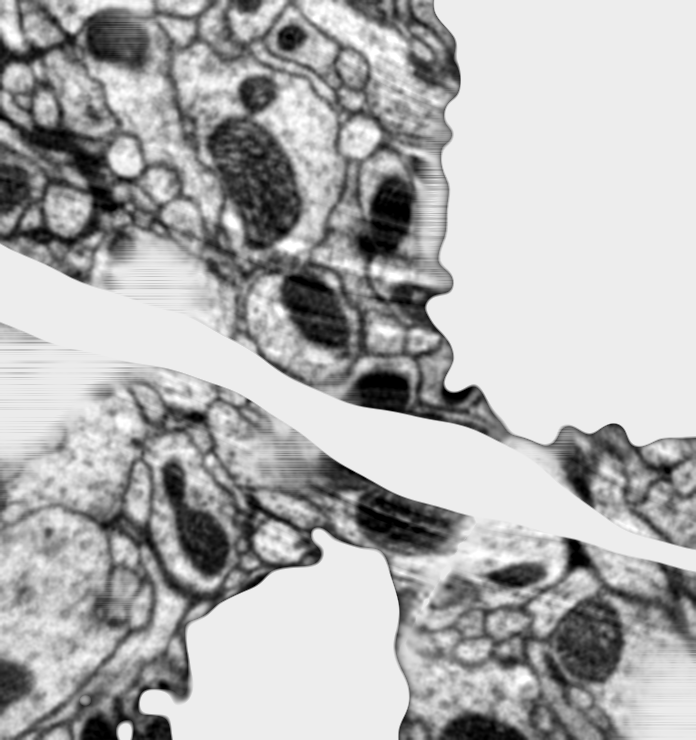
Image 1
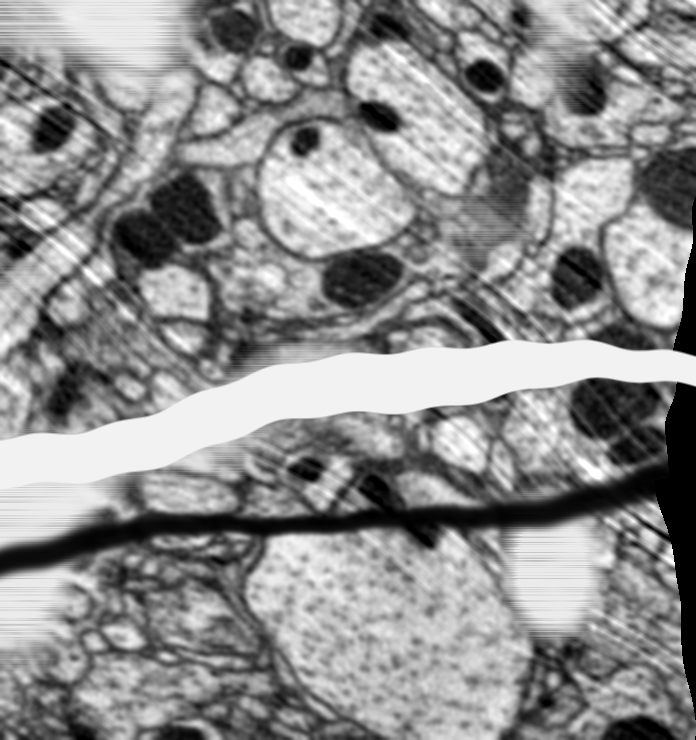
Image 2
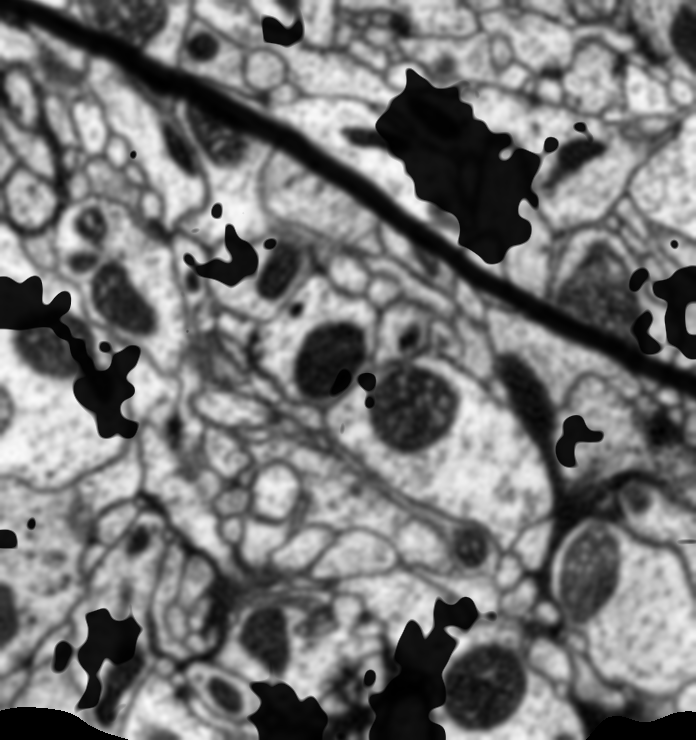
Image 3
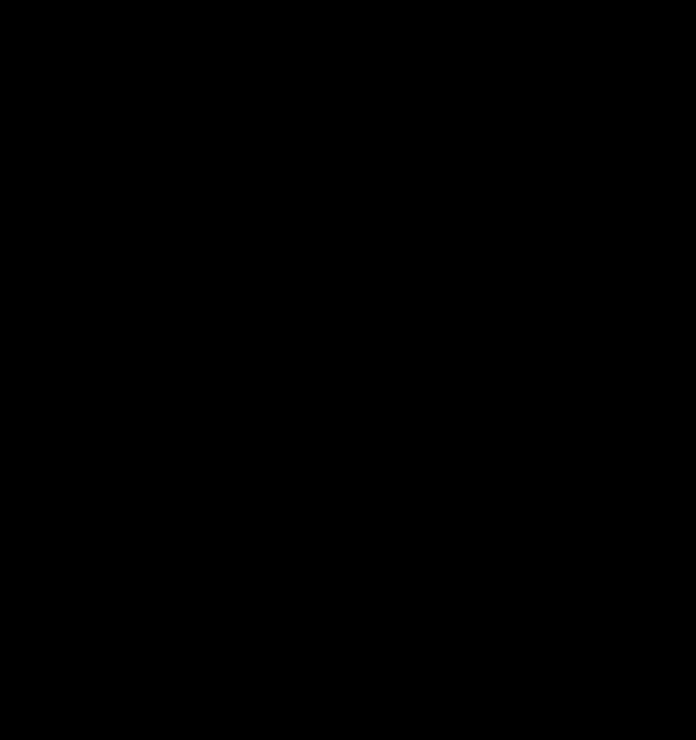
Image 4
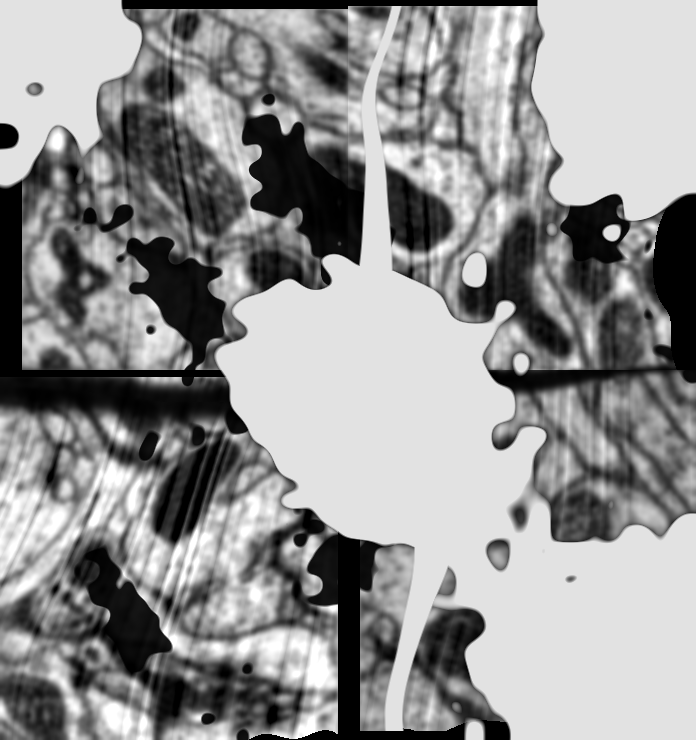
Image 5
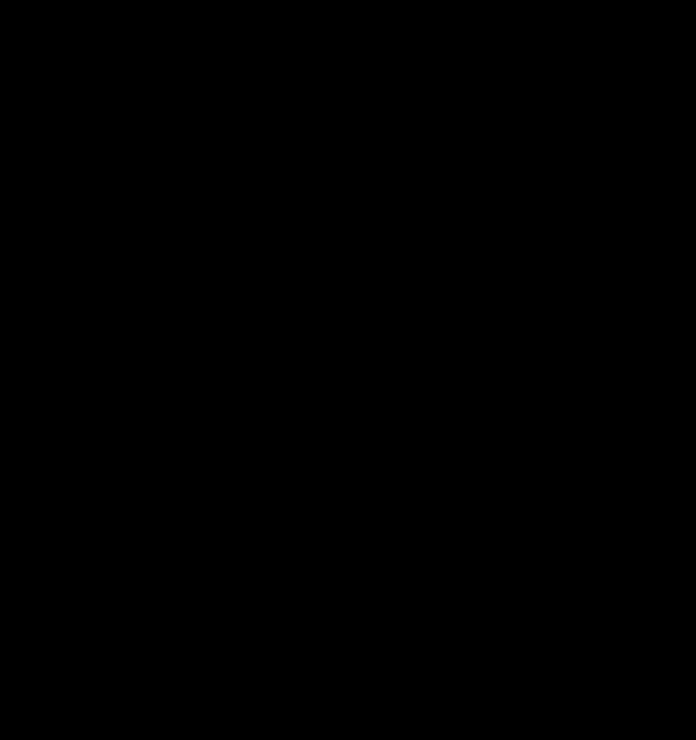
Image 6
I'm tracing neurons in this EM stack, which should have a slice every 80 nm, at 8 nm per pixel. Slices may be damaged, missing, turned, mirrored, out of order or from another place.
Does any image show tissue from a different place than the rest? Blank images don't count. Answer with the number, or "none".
2

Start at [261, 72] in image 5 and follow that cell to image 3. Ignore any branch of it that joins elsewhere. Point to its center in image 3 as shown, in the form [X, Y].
[266, 71]

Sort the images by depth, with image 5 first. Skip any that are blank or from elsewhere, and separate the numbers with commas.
5, 1, 3

